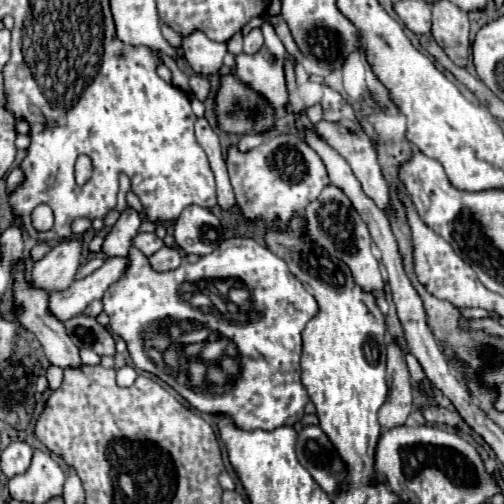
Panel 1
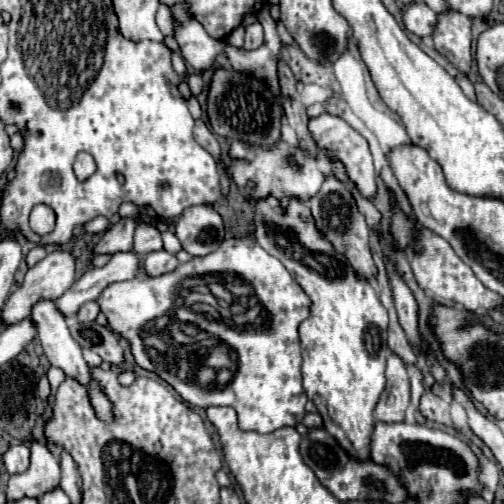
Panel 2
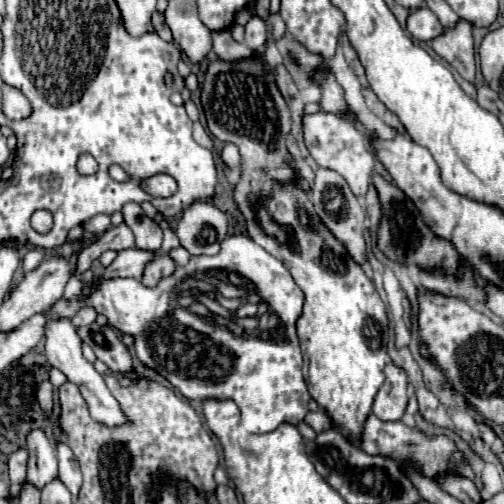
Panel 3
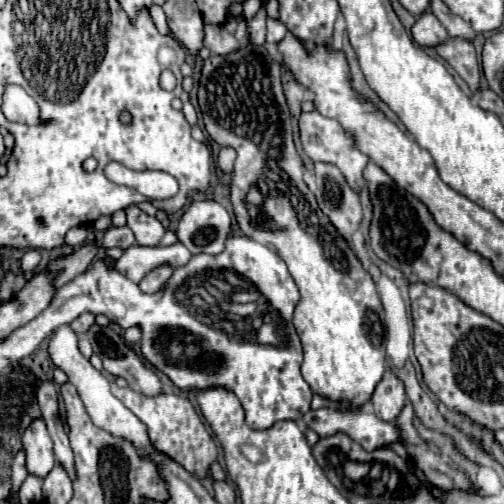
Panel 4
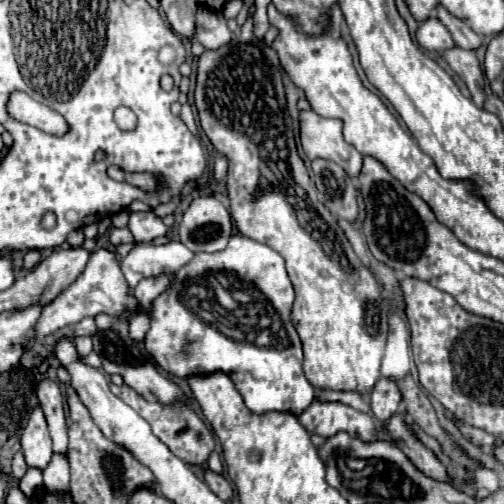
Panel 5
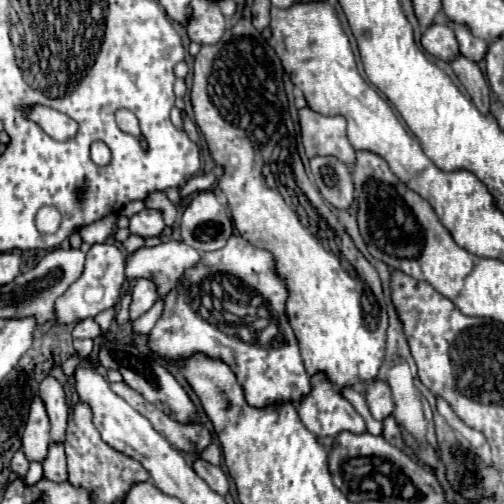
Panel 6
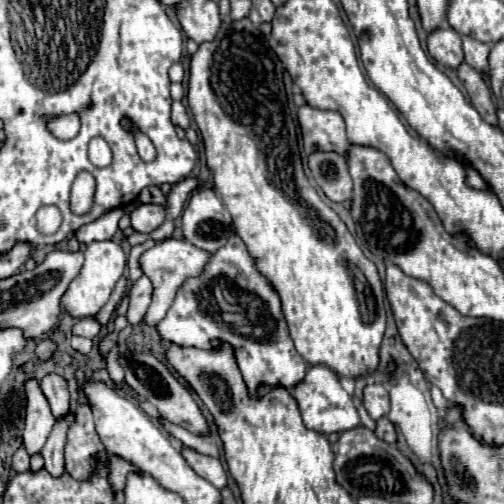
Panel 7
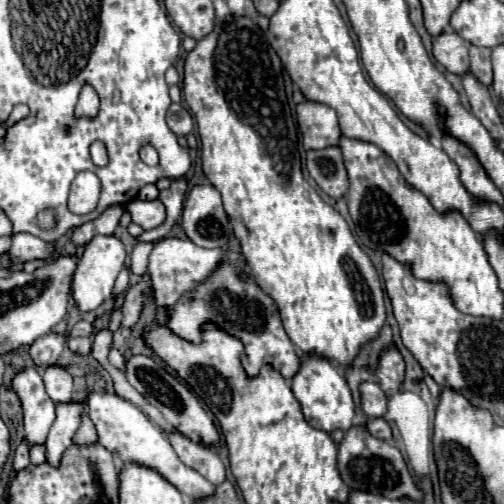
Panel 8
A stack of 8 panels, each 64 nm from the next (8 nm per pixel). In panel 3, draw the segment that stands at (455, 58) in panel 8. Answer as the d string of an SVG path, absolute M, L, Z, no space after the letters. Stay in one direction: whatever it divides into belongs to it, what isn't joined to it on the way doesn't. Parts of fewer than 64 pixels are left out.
M418 8L408 18L408 32L420 42L428 42L444 34L444 26L440 24L440 20L436 20L436 14L432 10Z

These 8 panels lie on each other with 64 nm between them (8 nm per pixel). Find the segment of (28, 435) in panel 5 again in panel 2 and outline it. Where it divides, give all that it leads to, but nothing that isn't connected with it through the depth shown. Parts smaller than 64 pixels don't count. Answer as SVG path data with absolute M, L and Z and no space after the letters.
M32 440L30 452L30 468L20 476L12 476L8 482L8 502L20 500L24 496L38 498L48 492L48 488L56 488L60 484L60 464L48 446L40 440Z

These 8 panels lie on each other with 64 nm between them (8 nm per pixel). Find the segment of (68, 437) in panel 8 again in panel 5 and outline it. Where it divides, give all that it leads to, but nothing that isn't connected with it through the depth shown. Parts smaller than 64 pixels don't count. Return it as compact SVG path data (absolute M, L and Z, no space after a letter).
M52 454L52 460L48 462L48 466L44 468L44 488L56 492L68 492L68 482L70 482L70 468L68 468L68 460L64 458L64 454Z

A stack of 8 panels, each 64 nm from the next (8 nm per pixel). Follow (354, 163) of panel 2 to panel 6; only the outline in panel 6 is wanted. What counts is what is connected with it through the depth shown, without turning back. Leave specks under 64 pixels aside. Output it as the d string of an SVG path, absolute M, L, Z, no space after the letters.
M310 108L300 112L300 130L306 156L336 156L352 166L356 150L346 138L346 120L342 116L324 116Z

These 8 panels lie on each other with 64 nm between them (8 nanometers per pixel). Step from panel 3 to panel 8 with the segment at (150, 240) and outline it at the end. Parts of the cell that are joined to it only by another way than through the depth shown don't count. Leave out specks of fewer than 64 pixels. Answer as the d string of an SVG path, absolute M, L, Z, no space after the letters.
M132 200L126 204L126 210L132 214L132 222L140 224L144 230L158 228L166 220L166 208L160 200Z

